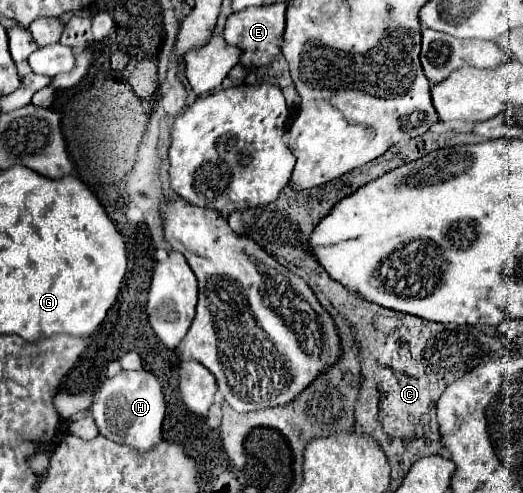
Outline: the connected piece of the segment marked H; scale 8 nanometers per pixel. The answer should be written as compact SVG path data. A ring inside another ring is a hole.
M146 370L120 372L114 378L106 378L100 384L98 396L92 404L92 416L100 434L112 442L130 446L136 452L152 450L162 440L162 420L164 420L164 396L160 382Z

